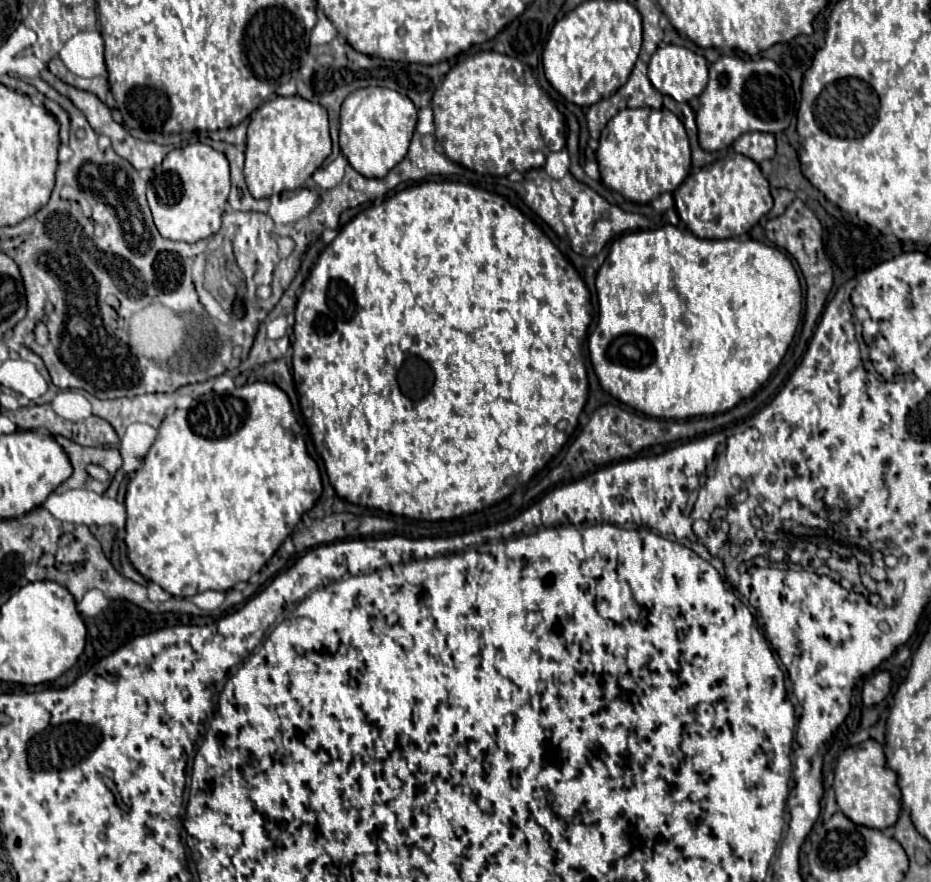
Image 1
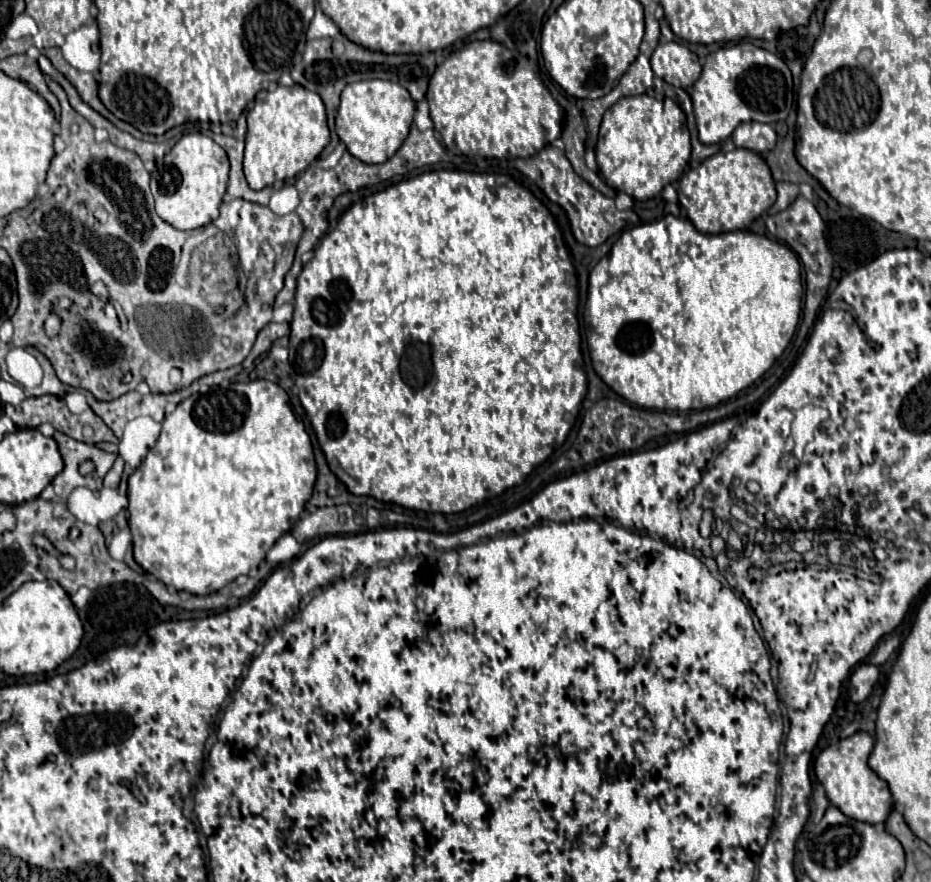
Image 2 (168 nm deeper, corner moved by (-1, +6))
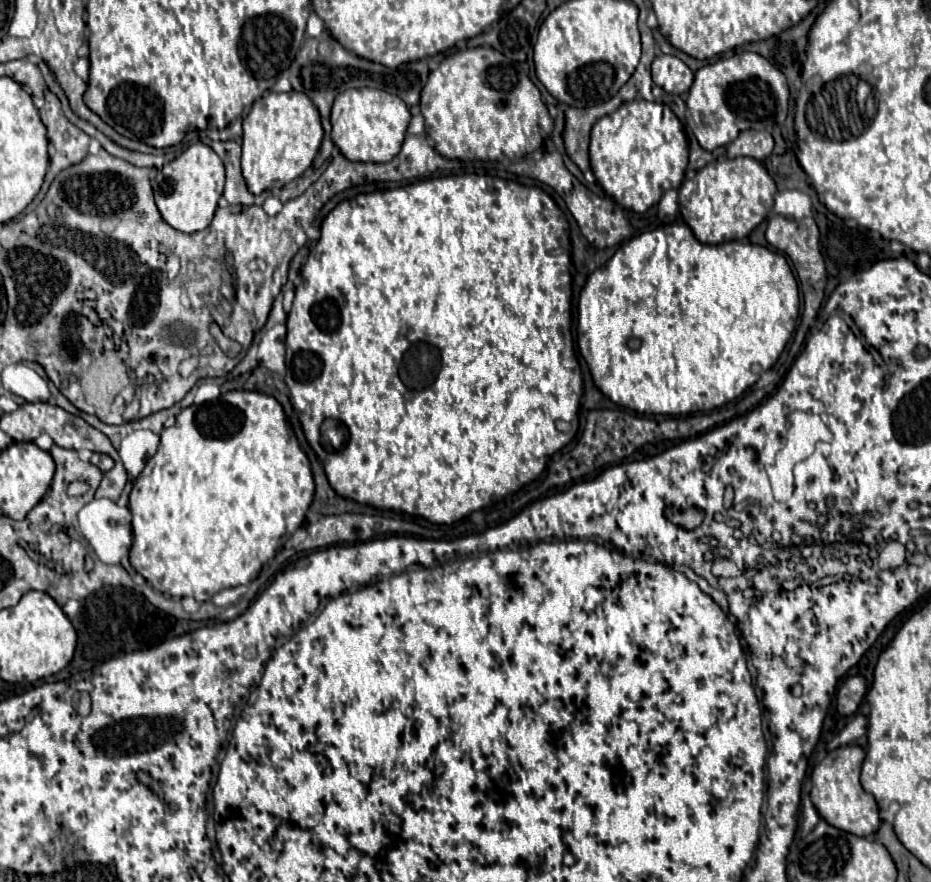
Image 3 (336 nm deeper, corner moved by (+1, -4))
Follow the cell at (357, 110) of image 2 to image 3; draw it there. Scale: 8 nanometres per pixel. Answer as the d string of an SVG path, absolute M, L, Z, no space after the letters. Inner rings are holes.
M377 88L347 90L339 94L333 104L331 138L335 146L341 150L341 154L347 156L347 160L383 164L383 160L391 160L391 156L399 152L399 144L403 144L403 136L407 132L409 120L411 120L411 112L399 96L393 96Z

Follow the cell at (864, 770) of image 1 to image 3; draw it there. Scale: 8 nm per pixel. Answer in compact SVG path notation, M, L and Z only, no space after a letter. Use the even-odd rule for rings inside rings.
M841 746L835 752L827 754L827 758L821 760L811 774L811 800L821 818L831 826L855 836L871 836L879 830L881 824L877 800L869 792L865 792L859 782L863 760L865 750L861 746Z

